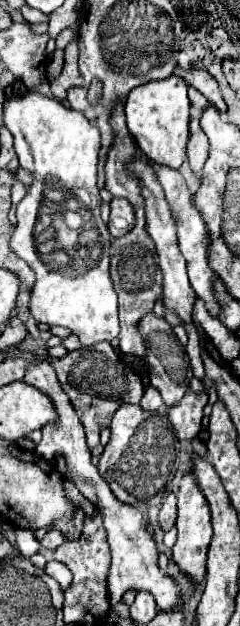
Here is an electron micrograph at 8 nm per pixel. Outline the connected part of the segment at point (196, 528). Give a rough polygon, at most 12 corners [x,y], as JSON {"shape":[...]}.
{"shape":[[194,477],[180,483],[172,561],[194,583],[206,575],[208,503]]}

